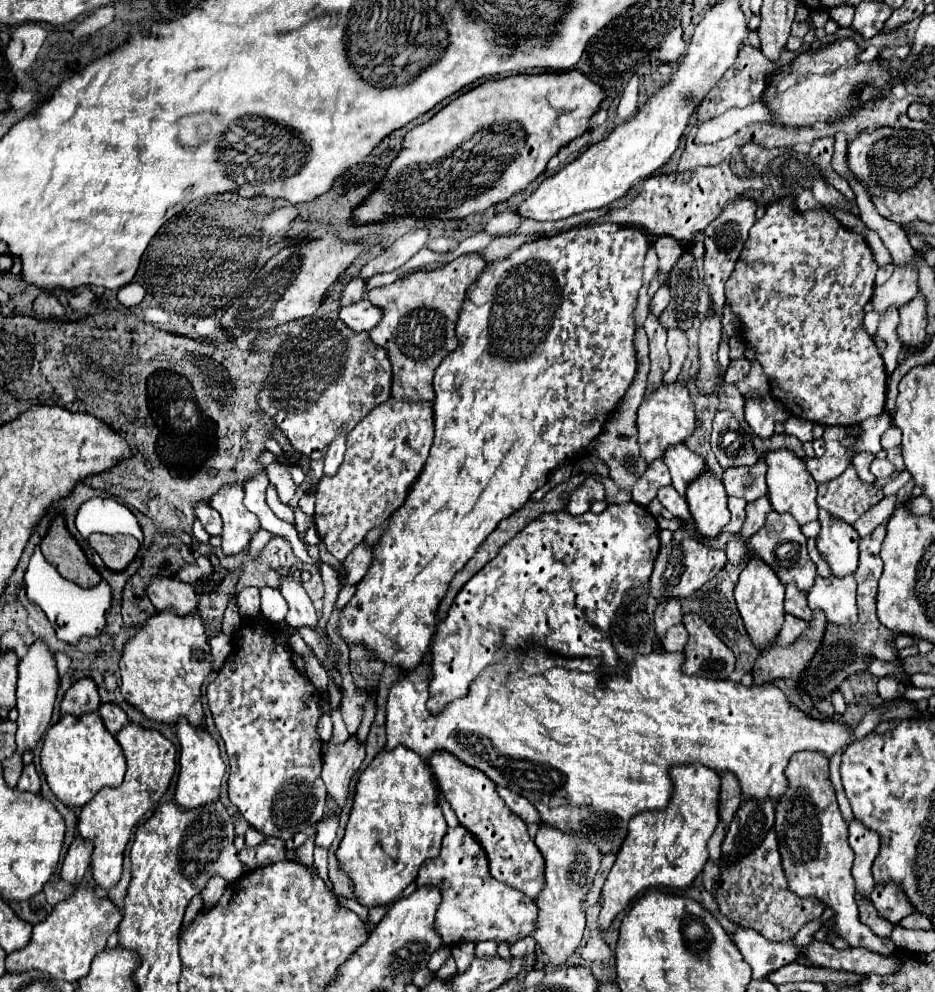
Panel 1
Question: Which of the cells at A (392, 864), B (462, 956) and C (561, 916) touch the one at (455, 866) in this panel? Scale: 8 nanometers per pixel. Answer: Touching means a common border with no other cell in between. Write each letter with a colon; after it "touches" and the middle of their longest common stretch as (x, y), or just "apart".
A: touches (432, 857)
B: touches (463, 941)
C: touches (536, 917)

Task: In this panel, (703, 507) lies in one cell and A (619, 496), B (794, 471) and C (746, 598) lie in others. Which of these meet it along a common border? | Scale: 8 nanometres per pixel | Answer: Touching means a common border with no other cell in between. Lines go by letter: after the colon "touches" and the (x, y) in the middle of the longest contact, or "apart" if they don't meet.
A: apart
B: apart
C: apart

